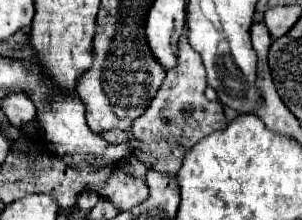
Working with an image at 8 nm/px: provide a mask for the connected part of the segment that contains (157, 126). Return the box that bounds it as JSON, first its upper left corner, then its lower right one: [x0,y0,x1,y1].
[131,25,227,175]

